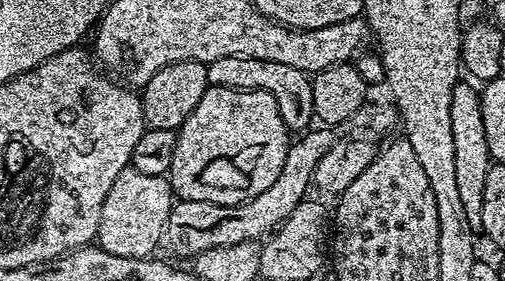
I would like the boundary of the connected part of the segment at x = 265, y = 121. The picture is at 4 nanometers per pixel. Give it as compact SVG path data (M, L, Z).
M210 86L202 94L198 106L194 106L190 118L186 118L184 125L176 132L176 149L174 150L174 162L170 173L172 191L179 199L193 200L194 202L210 202L211 204L241 204L246 202L266 191L274 183L274 178L278 178L278 174L282 174L282 166L288 157L289 143L290 133L287 126L282 122L278 102L270 94L266 94L266 90L258 90L257 88L213 88Z

